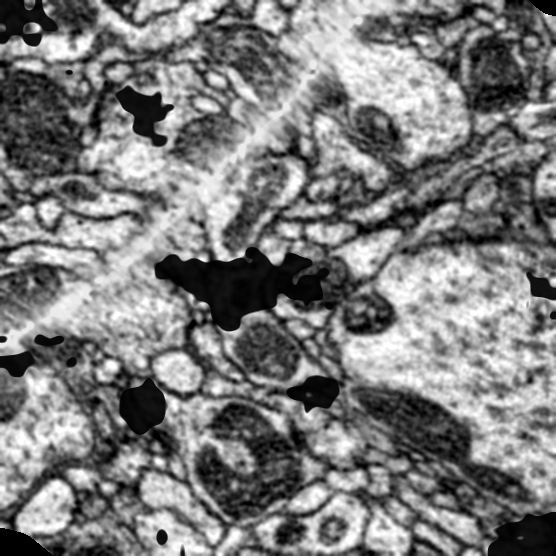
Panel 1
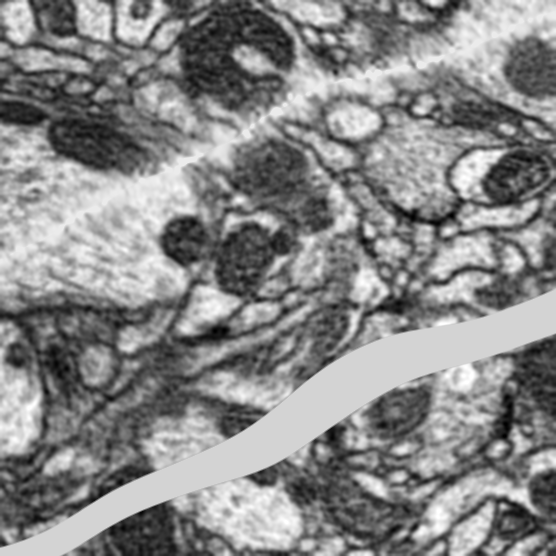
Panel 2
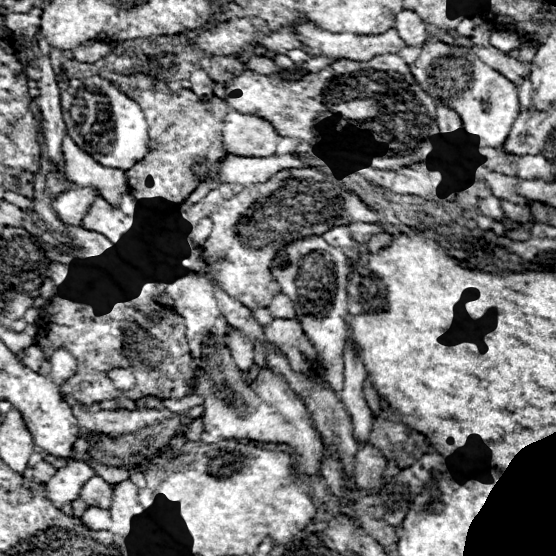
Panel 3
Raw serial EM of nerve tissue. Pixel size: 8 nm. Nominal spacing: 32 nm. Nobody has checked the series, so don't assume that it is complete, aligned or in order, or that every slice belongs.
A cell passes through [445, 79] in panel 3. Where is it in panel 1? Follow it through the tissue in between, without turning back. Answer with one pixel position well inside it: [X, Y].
[288, 534]

